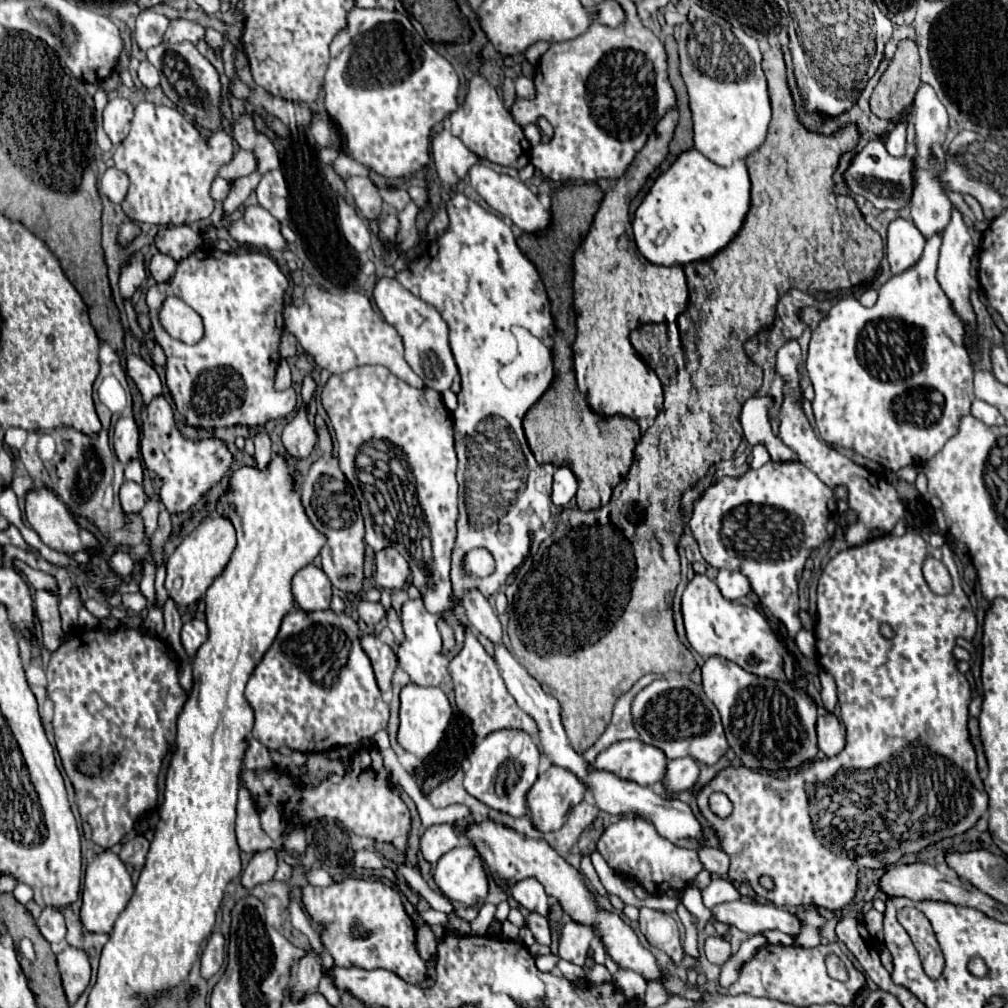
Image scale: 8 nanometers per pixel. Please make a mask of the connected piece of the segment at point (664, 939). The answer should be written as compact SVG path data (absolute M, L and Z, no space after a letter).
M641 907L639 917L641 933L647 937L647 941L663 949L667 955L671 955L673 961L677 961L677 947L679 947L679 933L675 919L663 911L651 911L649 907Z

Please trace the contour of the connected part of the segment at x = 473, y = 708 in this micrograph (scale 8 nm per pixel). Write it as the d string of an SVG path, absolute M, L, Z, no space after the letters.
M463 623L463 627L465 627L463 649L451 659L449 675L455 683L457 709L459 709L459 713L463 713L469 719L475 737L485 739L489 733L501 731L501 729L521 729L529 735L539 735L535 719L531 715L527 715L515 703L515 699L511 699L509 691L507 691L507 687L499 675L499 669L495 667L493 657L483 649L477 635L471 631L471 625Z

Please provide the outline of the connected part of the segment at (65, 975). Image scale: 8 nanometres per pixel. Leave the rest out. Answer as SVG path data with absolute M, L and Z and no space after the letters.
M67 947L65 951L57 953L57 965L61 971L65 995L73 1005L81 997L81 993L89 987L89 979L91 979L89 957L81 949Z

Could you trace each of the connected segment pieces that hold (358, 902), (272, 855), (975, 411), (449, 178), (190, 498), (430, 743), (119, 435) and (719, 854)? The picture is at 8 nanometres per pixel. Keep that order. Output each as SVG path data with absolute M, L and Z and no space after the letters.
M345 879L331 887L303 887L305 911L323 925L323 945L337 967L387 969L407 983L421 983L425 963L415 949L415 925L395 889L371 879Z
M265 849L253 855L253 859L249 861L249 865L245 867L243 875L241 875L241 883L247 889L253 889L259 883L271 881L275 871L277 871L277 851L275 849Z
M975 399L973 401L973 405L971 405L971 415L975 417L975 419L979 419L979 421L983 421L985 425L1005 425L1005 417L999 413L999 409L997 407L993 407L993 405L989 405L989 403L983 403L983 401L979 401L979 399Z
M441 129L433 143L433 161L443 185L455 187L469 175L469 169L477 165L479 157L471 153L449 129Z
M155 397L149 405L149 417L143 423L141 453L149 471L163 479L159 497L171 515L185 513L195 503L199 503L231 465L231 453L219 439L203 439L199 443L187 441L175 427L171 405L163 397Z
M405 685L401 689L401 709L399 709L399 731L397 741L399 745L417 755L419 759L425 759L441 741L449 721L451 721L451 703L447 695L437 687L419 687L419 685Z
M121 417L117 421L113 445L121 463L129 463L139 455L139 431L133 417Z
M701 847L699 849L699 861L703 863L703 869L707 869L715 877L725 877L729 869L729 859L721 849L715 847Z

